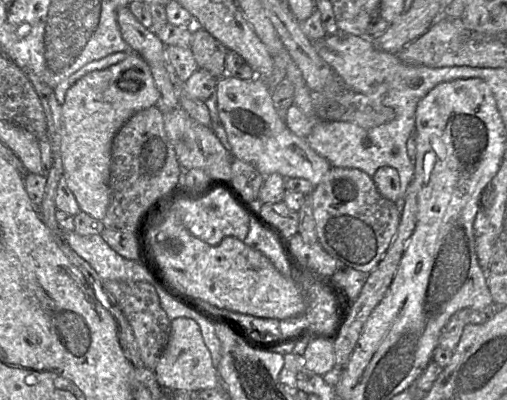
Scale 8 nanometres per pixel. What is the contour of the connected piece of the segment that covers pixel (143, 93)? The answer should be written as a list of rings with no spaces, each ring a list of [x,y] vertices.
[[[129,50],[127,57],[106,69],[89,72],[68,89],[61,104],[63,133],[61,157],[63,177],[81,211],[102,220],[109,204],[109,173],[112,141],[121,126],[135,113],[156,105],[158,91],[149,64],[138,53]]]

